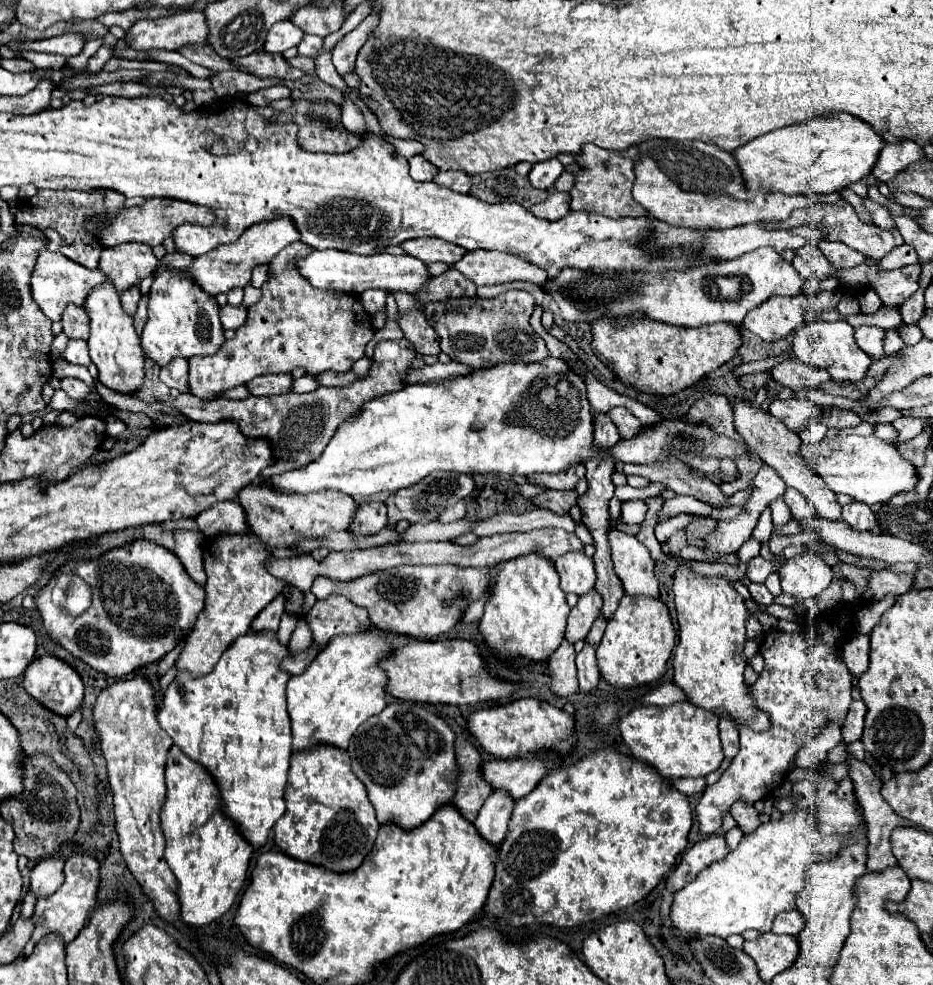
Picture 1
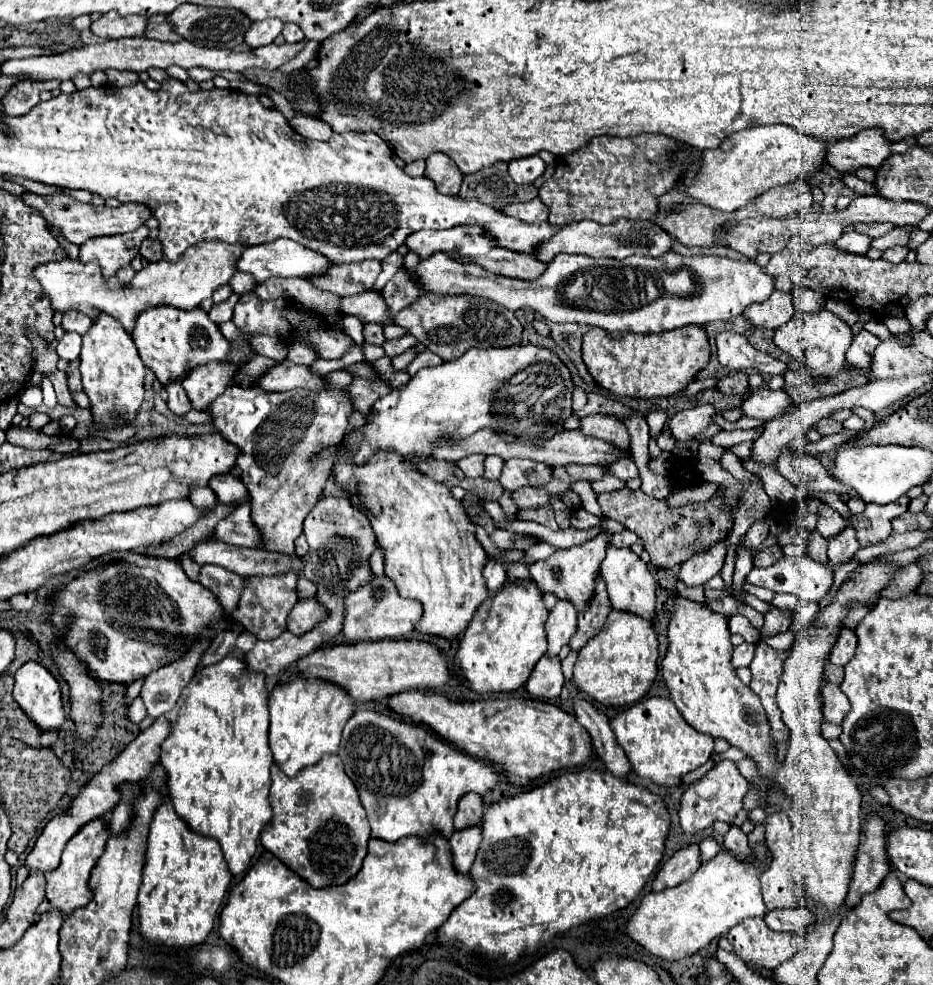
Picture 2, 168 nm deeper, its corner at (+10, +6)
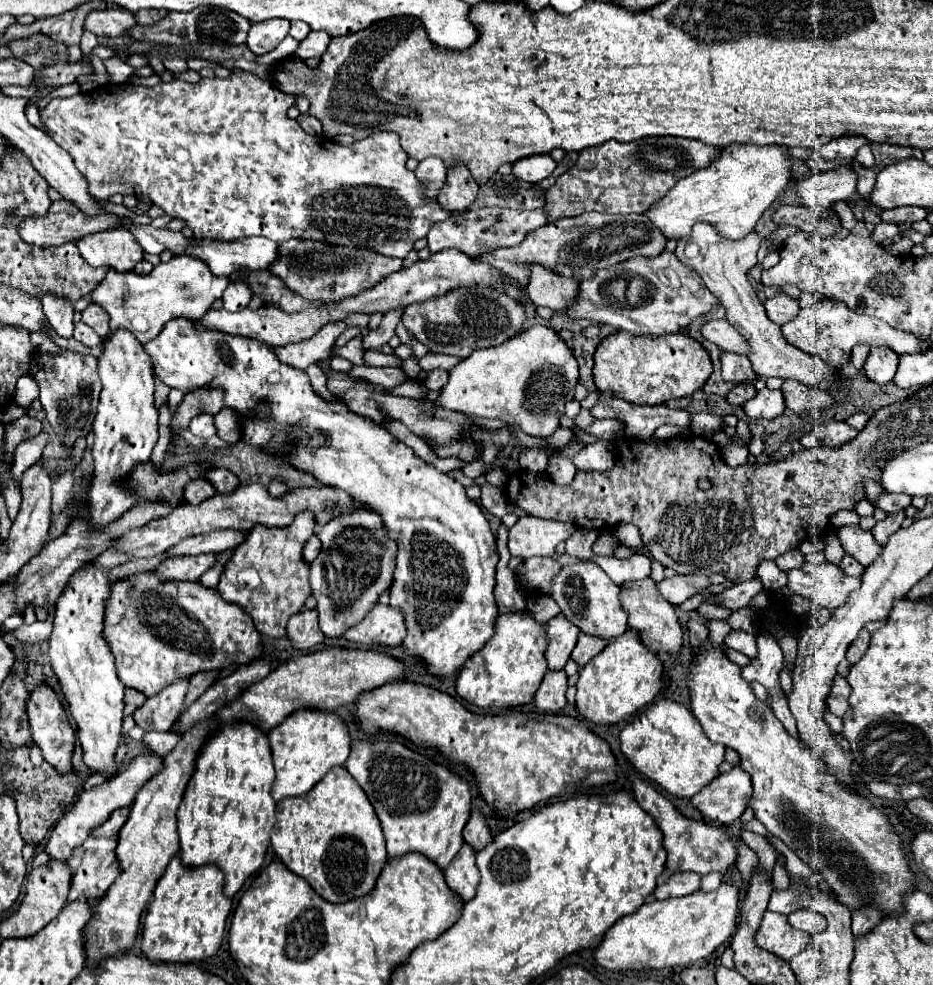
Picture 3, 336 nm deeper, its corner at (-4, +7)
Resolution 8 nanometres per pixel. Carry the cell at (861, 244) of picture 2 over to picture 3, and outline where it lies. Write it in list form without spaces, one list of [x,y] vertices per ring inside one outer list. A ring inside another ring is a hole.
[[[881,221],[881,223],[877,223],[875,231],[871,233],[871,239],[873,239],[877,245],[883,245],[885,239],[893,239],[897,233],[899,233],[899,225],[895,225],[895,223],[887,223],[887,221]]]

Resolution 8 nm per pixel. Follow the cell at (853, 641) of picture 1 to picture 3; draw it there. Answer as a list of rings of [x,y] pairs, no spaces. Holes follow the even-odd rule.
[[[861,629],[859,637],[849,645],[849,649],[847,649],[847,661],[849,661],[851,665],[853,665],[853,663],[857,663],[857,661],[867,653],[869,639],[871,639],[869,631],[867,631],[867,629]]]

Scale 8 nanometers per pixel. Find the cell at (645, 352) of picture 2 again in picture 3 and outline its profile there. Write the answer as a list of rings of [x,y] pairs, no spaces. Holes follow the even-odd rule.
[[[619,331],[605,337],[593,355],[593,381],[599,393],[611,393],[635,405],[661,405],[669,399],[691,397],[709,379],[713,365],[707,351],[695,339],[671,333],[661,337],[631,335]]]

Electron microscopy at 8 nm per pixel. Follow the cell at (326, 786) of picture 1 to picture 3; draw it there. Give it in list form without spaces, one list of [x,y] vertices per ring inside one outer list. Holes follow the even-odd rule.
[[[345,767],[331,769],[309,793],[301,797],[287,797],[277,803],[277,823],[271,833],[271,847],[289,871],[303,877],[313,891],[329,903],[347,903],[367,895],[375,887],[375,881],[387,863],[379,819],[367,795],[363,795],[363,789],[355,783],[355,779],[351,779]]]

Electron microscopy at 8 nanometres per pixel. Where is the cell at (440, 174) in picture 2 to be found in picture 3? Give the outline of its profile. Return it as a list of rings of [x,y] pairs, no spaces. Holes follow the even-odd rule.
[[[459,165],[453,171],[447,171],[447,181],[439,193],[439,203],[445,211],[461,213],[467,211],[467,207],[477,197],[477,183],[467,167]]]

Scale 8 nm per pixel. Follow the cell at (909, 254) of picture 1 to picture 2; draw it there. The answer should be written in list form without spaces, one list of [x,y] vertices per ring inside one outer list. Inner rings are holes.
[[[897,246],[897,248],[889,248],[883,252],[883,258],[889,262],[903,262],[905,256],[909,254],[909,250],[905,246]]]

